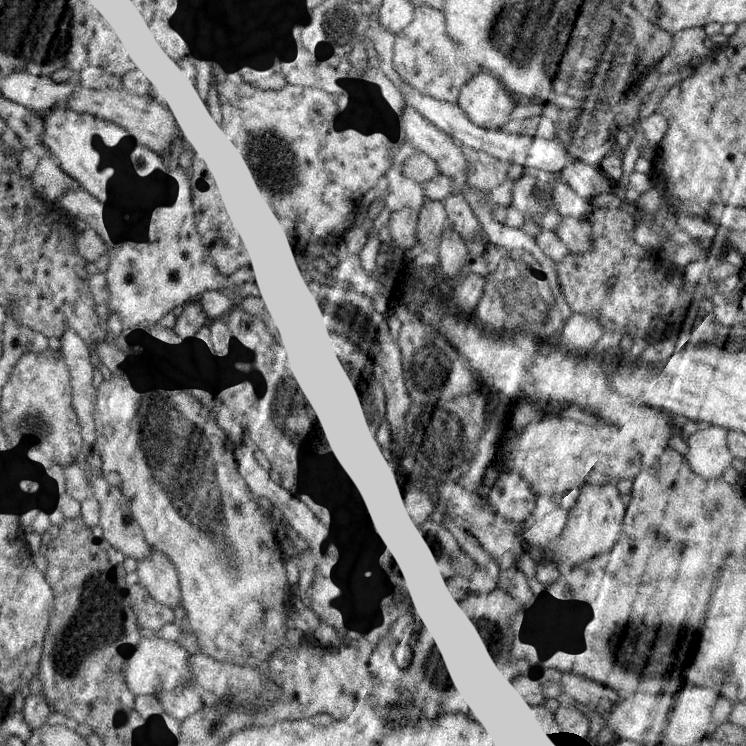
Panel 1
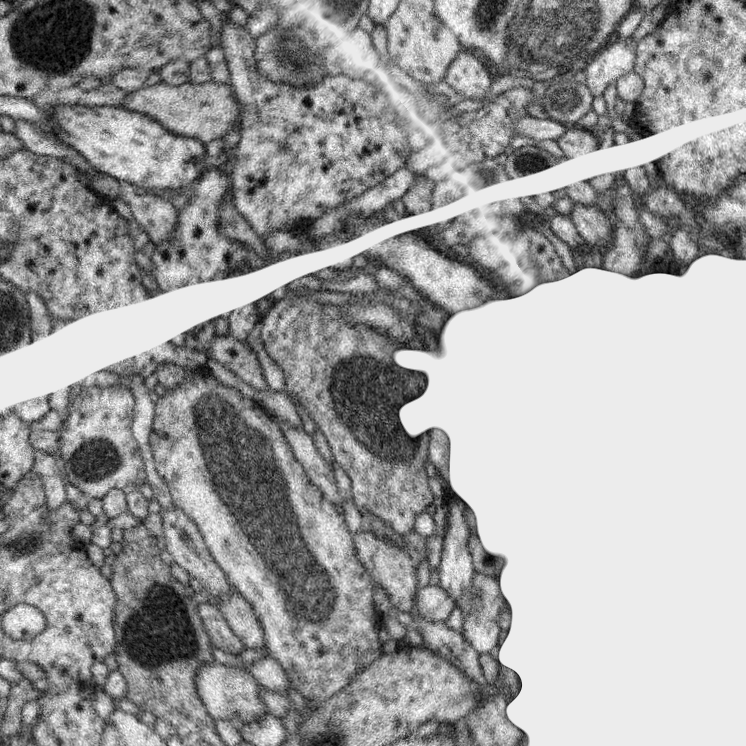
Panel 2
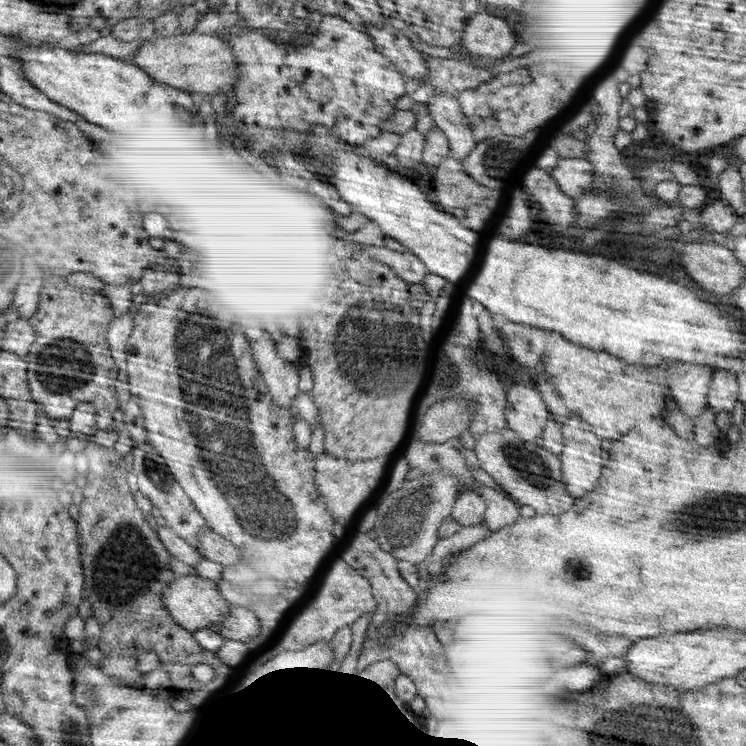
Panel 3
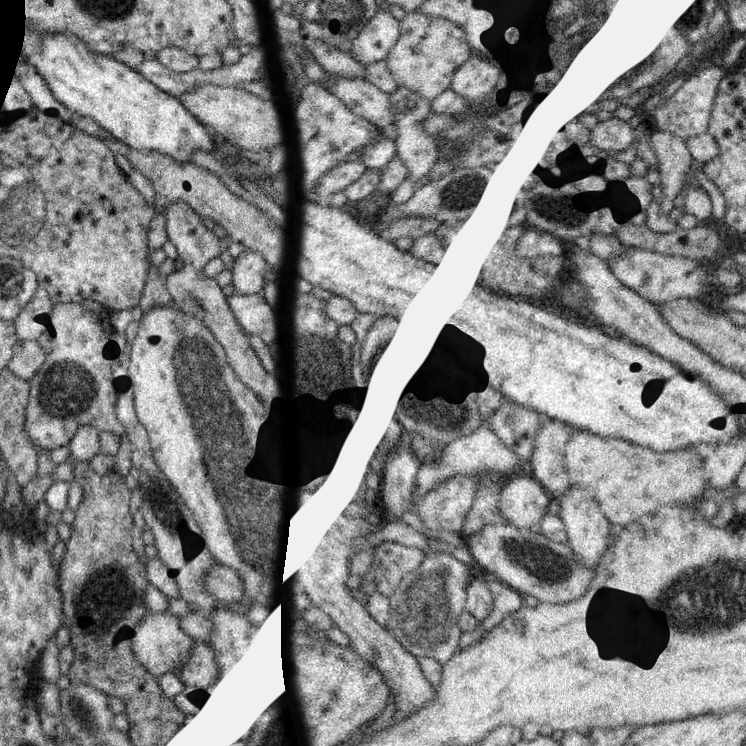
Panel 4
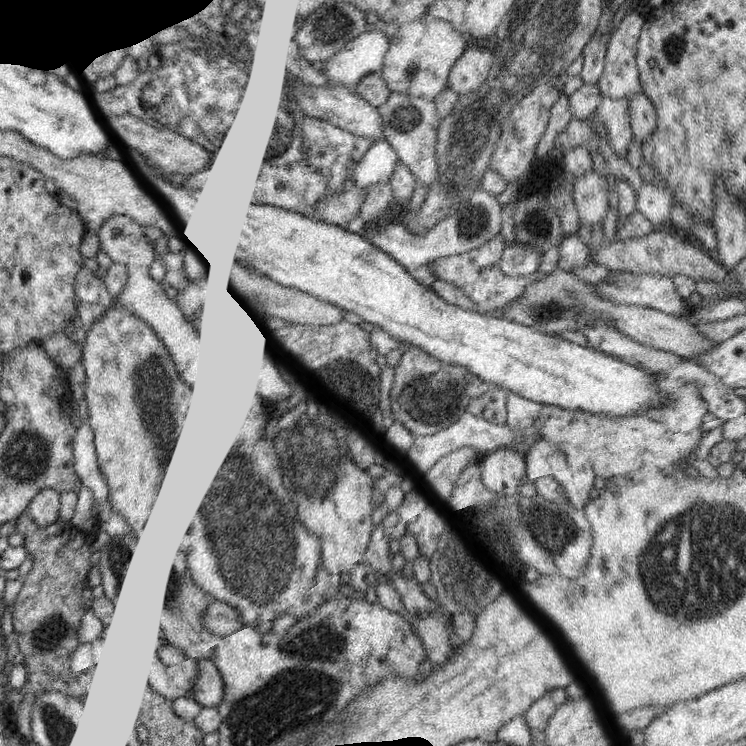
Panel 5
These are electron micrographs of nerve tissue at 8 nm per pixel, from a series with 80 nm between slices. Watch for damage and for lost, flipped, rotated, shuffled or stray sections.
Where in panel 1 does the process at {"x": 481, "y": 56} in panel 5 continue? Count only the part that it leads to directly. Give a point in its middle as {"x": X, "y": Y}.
{"x": 484, "y": 100}

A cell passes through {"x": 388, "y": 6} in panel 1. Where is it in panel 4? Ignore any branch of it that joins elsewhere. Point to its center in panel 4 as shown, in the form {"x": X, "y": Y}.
{"x": 382, "y": 32}

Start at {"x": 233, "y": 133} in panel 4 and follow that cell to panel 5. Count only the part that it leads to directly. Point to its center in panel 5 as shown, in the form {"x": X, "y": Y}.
{"x": 164, "y": 149}

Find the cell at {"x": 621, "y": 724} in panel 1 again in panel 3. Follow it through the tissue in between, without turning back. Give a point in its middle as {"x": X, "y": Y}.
{"x": 689, "y": 661}

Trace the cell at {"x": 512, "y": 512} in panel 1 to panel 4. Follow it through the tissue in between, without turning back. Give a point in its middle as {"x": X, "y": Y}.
{"x": 523, "y": 504}

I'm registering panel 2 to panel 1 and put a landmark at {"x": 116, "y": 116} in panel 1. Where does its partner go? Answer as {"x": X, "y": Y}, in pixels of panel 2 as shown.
{"x": 145, "y": 111}

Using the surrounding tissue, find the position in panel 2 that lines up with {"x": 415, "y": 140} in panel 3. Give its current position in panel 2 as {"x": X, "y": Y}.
{"x": 425, "y": 181}

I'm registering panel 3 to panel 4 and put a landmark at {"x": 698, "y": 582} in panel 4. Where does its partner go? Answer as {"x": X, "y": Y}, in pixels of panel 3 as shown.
{"x": 695, "y": 504}

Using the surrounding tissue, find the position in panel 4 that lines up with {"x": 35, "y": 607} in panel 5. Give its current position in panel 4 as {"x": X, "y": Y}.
{"x": 84, "y": 563}

